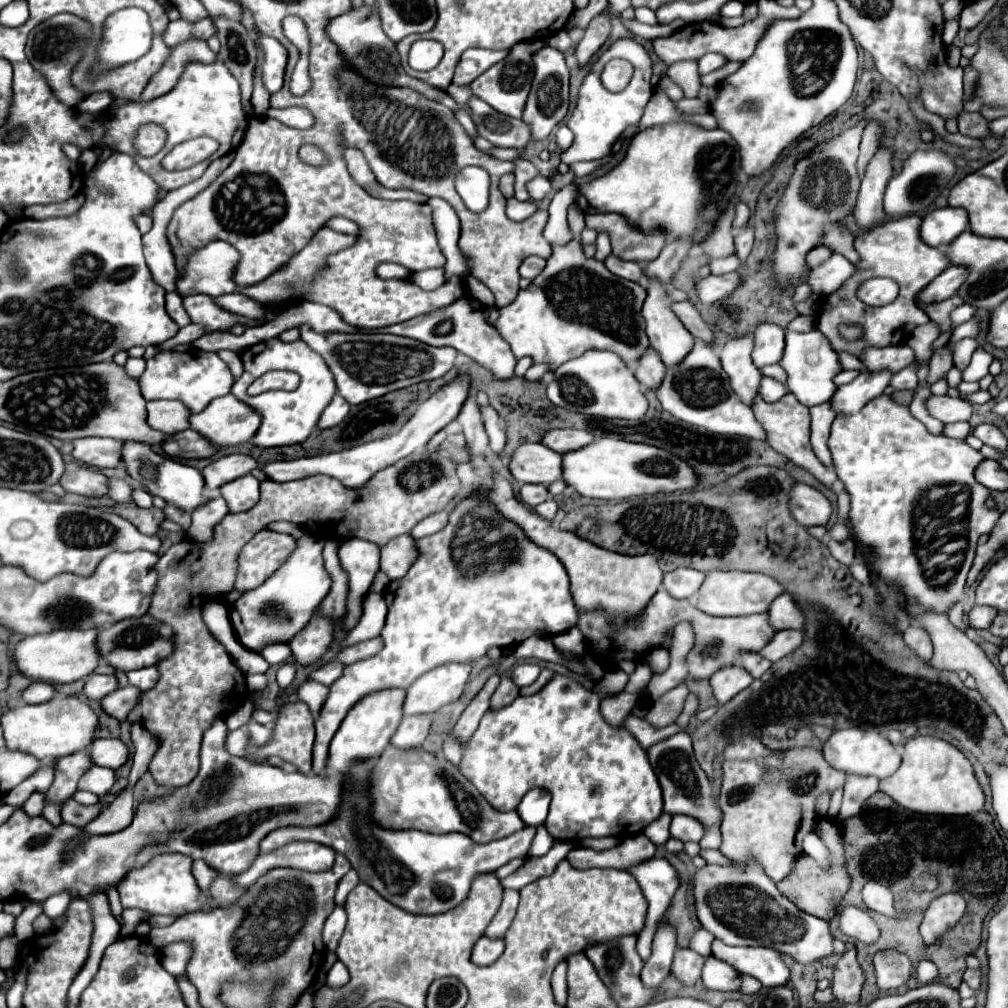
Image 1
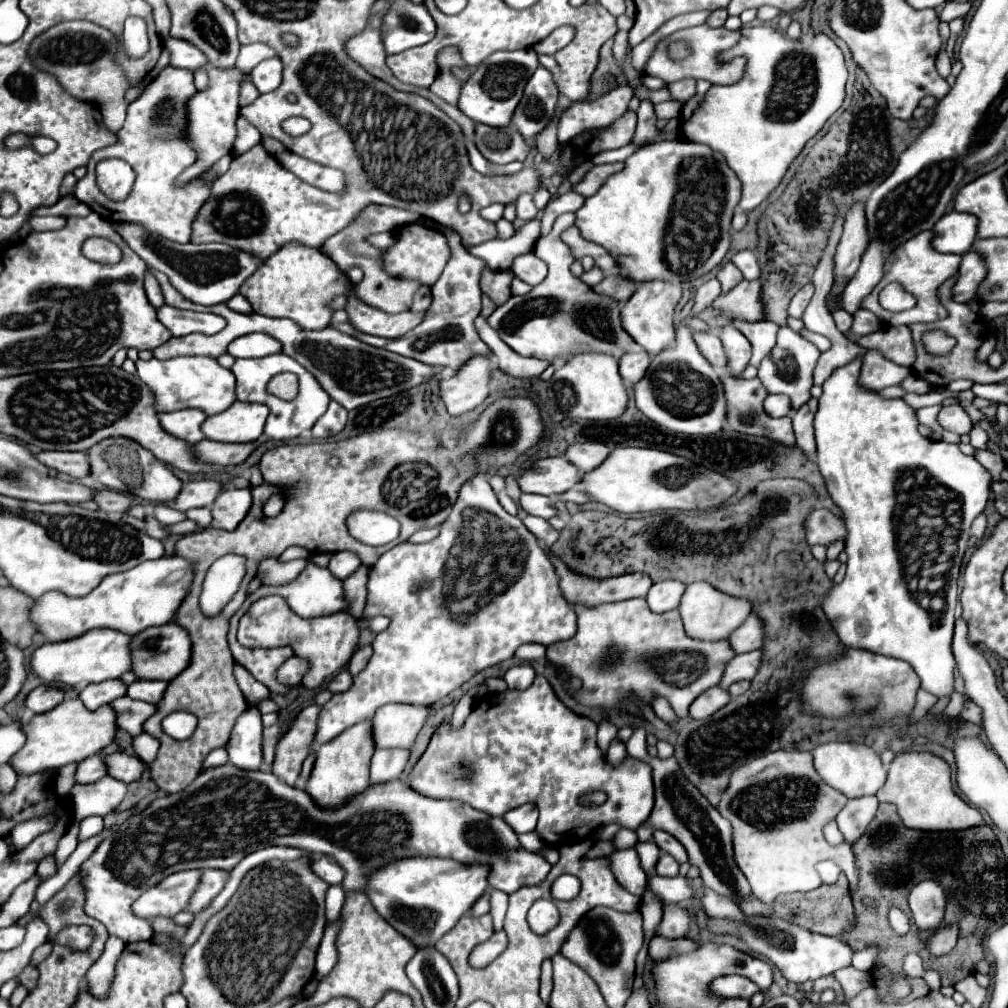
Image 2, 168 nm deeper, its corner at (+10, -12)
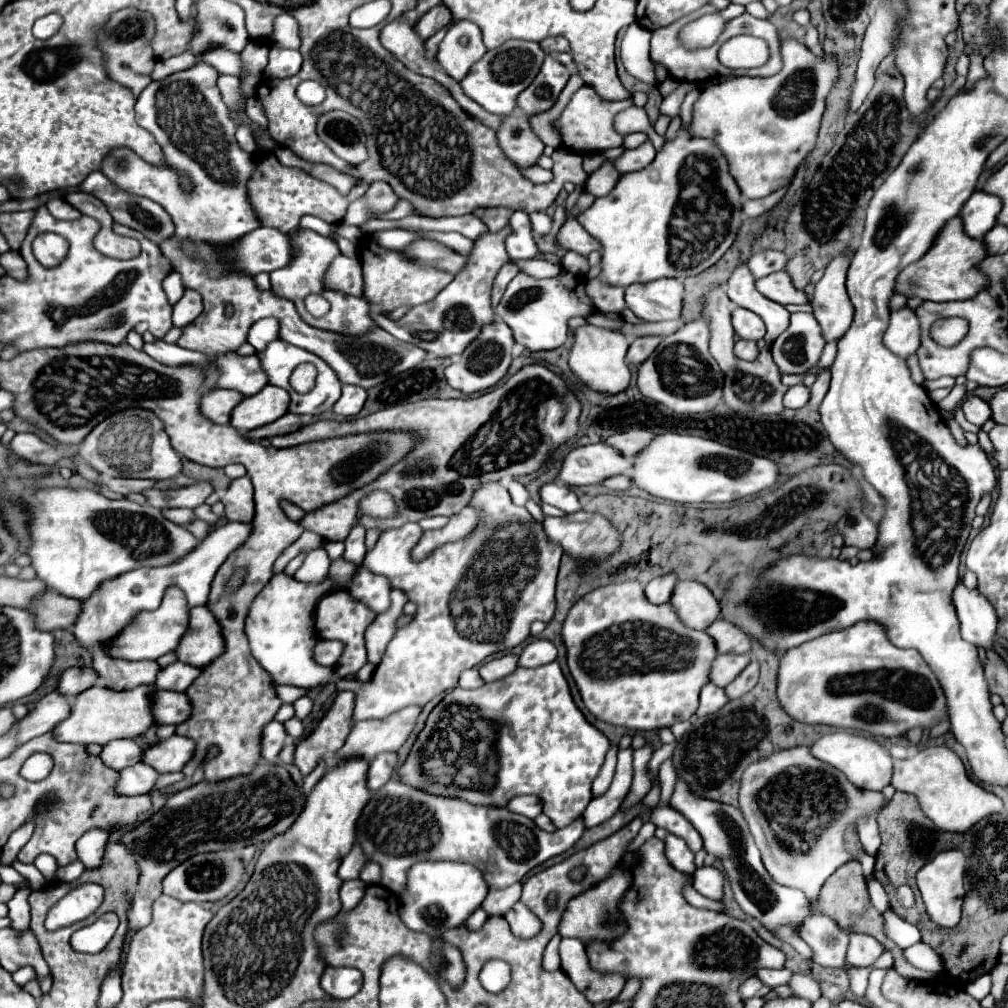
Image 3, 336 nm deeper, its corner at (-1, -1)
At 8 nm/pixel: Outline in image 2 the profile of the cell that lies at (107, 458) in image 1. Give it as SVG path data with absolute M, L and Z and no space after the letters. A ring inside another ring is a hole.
M38 451L34 457L46 465L48 469L56 469L58 473L66 473L72 477L88 475L88 459L86 453L60 453L60 451Z

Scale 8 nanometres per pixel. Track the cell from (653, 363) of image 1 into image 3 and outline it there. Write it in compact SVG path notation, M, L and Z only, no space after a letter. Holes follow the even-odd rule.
M641 336L641 338L635 338L631 342L631 346L629 346L627 362L635 364L635 366L643 364L651 356L651 352L655 350L655 346L659 346L659 342L661 342L659 336Z

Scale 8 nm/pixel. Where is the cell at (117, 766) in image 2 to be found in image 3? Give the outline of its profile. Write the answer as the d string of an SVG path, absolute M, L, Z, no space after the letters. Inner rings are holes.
M171 736L167 740L157 742L155 746L143 750L143 762L163 772L179 772L193 756L195 742L183 736Z

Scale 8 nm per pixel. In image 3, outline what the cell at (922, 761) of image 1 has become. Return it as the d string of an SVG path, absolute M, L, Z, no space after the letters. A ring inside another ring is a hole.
M947 746L923 748L907 760L895 760L891 784L895 786L895 790L915 794L921 810L941 830L963 832L969 830L973 824L977 824L981 818L1003 810L1003 802L995 794L985 792L981 786L973 784L967 778L963 762Z

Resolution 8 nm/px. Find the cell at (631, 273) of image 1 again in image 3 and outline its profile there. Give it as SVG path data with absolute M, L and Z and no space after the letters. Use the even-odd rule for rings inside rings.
M601 278L587 280L587 294L595 302L595 308L601 312L617 312L621 314L625 310L625 288L621 286L607 286Z

